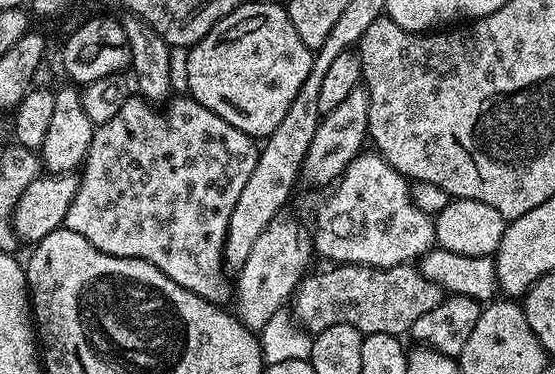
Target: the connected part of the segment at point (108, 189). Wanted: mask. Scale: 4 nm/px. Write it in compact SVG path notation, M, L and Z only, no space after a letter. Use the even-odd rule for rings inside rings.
M142 96L135 97L127 97L112 120L95 125L78 191L66 213L65 229L80 232L100 252L144 260L176 280L180 288L188 288L210 302L226 304L232 298L232 282L226 279L222 261L228 220L248 176L252 176L252 168L256 168L259 143L240 128L232 128L228 120L220 120L216 112L204 108L195 98L171 97L164 106L166 114L161 114L157 105Z

